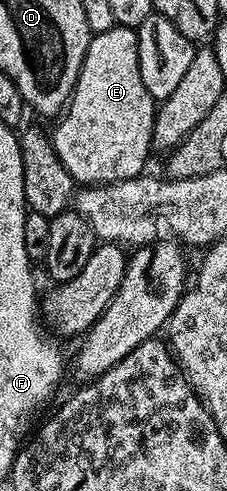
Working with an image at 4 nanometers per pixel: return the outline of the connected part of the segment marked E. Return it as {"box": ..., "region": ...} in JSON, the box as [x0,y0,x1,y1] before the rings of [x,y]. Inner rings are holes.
{"box":[51,24,154,187],"region":[[[116,24],[111,31],[92,34],[68,106],[56,122],[58,125],[51,129],[55,155],[59,155],[59,163],[67,167],[74,182],[81,187],[110,185],[123,179],[140,177],[146,172],[145,160],[153,149],[154,112],[153,97],[147,91],[147,87],[143,87],[143,75],[139,75],[139,43],[136,28]]]}

